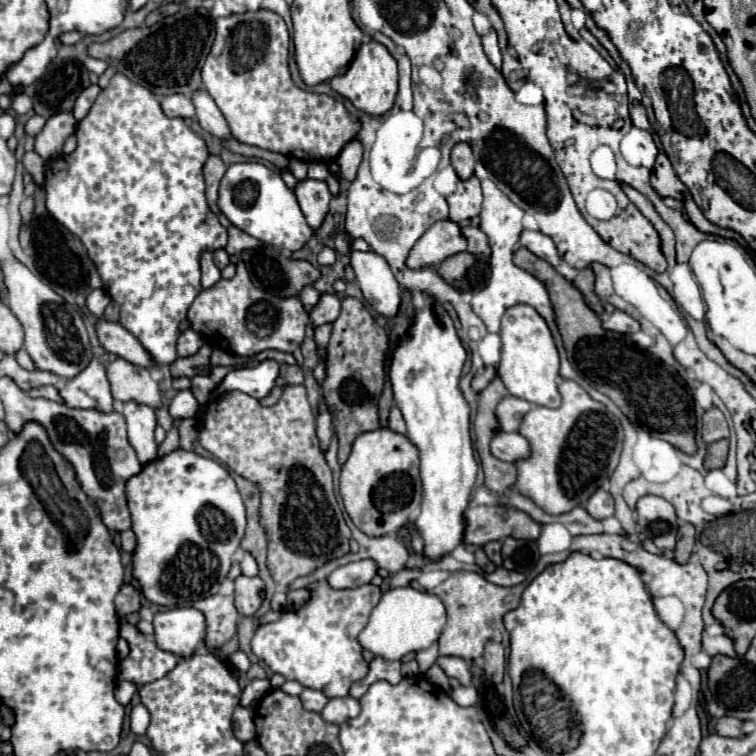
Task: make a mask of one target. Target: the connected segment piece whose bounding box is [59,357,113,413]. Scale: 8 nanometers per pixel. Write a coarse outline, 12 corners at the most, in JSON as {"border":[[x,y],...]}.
{"border":[[95,357],[61,391],[67,407],[113,411],[105,367]]}

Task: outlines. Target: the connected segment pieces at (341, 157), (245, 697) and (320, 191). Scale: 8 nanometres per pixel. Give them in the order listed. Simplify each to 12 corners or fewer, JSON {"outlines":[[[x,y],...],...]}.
{"outlines":[[[349,141],[336,162],[347,181],[355,179],[363,147]],[[255,679],[243,689],[239,703],[247,707],[273,691],[267,679]],[[317,179],[297,181],[295,197],[313,229],[329,211],[329,187]]]}

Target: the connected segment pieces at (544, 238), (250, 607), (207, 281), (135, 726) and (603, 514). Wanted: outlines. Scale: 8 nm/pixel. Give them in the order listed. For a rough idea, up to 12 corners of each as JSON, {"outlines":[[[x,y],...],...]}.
{"outlines":[[[521,231],[519,243],[537,257],[559,263],[557,247],[541,231]],[[239,575],[235,607],[255,615],[263,601],[263,581]],[[211,251],[201,255],[201,285],[213,287],[221,271],[213,263]],[[143,703],[131,711],[131,731],[143,735],[149,711]],[[597,489],[585,509],[603,521],[615,513],[613,497]]]}

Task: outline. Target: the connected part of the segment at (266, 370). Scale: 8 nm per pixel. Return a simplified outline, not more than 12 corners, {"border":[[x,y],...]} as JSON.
{"border":[[277,361],[231,371],[217,391],[263,399],[279,377]]}

